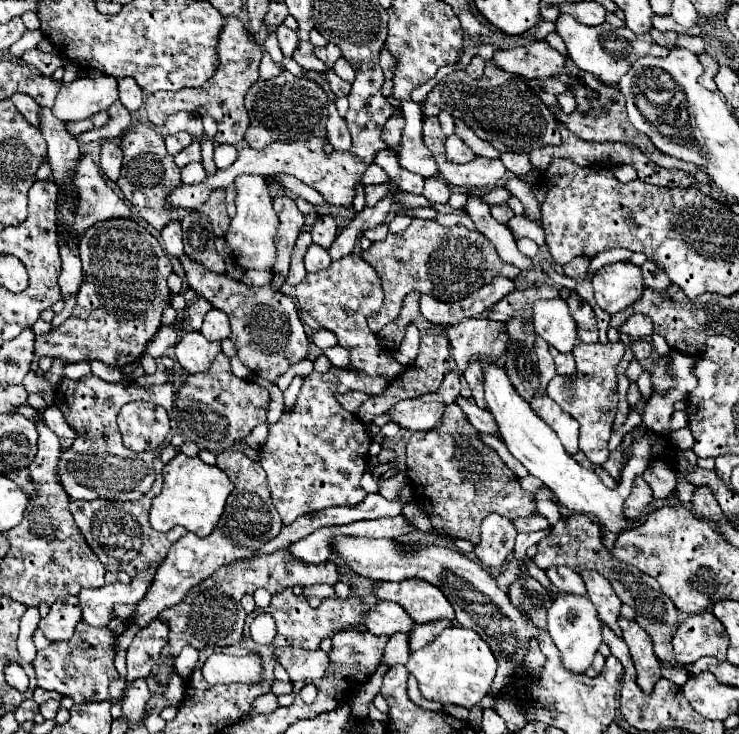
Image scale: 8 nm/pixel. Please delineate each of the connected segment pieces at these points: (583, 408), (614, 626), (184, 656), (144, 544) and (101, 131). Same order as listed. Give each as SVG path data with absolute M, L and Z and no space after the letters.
M578 344L574 348L574 360L578 372L574 378L554 376L548 382L548 396L558 402L572 418L580 424L580 450L592 464L604 464L608 460L608 440L612 434L612 422L618 412L618 394L616 394L616 364L622 360L626 346L616 344Z
M586 570L582 572L586 590L588 590L588 598L594 602L594 606L598 608L598 616L600 620L612 630L612 632L620 632L618 628L618 618L620 618L620 608L622 602L618 600L618 596L614 594L612 586L608 584L606 578L598 576L598 572L594 570Z
M184 648L180 652L180 656L176 658L176 670L178 670L178 674L186 680L190 676L190 672L194 670L196 662L198 662L198 650L196 648Z
M154 458L154 470L156 470L156 482L152 484L150 492L146 492L146 498L138 502L110 502L110 500L70 500L70 512L76 520L76 526L80 528L84 540L90 544L90 548L96 552L100 562L106 570L118 572L124 570L130 578L144 574L150 562L164 560L166 552L174 542L178 542L188 530L182 526L176 526L170 532L158 532L148 522L150 512L150 500L162 490L162 460Z
M116 100L110 106L110 120L106 126L98 128L98 130L88 130L82 132L80 136L76 136L76 140L82 142L94 142L94 140L108 140L108 138L116 138L120 136L124 130L128 128L128 110L122 106L120 100Z

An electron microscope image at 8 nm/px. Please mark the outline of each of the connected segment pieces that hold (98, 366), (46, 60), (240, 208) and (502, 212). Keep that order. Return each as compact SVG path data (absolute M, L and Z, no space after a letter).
M90 362L90 370L92 374L96 374L98 378L102 380L108 380L108 382L118 382L122 380L122 370L120 368L112 368L112 366L104 366L102 362Z
M32 48L32 50L24 52L22 62L30 64L30 66L36 66L36 70L42 72L44 76L50 76L56 68L64 66L64 58L62 56L58 56L58 54L44 54L44 52L38 52L38 48Z
M242 174L234 180L236 186L236 216L230 220L226 232L226 244L232 248L236 264L244 270L272 270L276 264L276 246L274 238L278 234L278 216L272 208L272 196L264 176Z
M498 204L498 206L492 206L492 208L490 208L490 212L492 212L492 216L494 216L500 224L506 224L506 222L514 216L514 212L508 208L508 204Z

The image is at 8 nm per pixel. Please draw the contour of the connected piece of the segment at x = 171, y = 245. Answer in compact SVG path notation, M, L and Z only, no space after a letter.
M172 220L170 224L166 224L166 228L162 230L162 240L164 240L164 250L172 256L180 256L182 250L182 230L180 230L180 222Z

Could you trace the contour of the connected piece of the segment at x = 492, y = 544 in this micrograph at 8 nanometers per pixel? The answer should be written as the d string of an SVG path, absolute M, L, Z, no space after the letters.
M490 514L482 520L480 542L474 546L476 558L488 568L500 568L514 550L516 528L510 520L498 514Z

